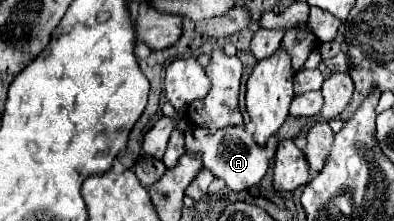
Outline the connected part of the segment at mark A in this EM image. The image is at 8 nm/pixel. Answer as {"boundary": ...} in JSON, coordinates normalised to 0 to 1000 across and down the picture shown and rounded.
{"boundary":[[[617,566],[571,575],[541,611],[530,611],[520,584],[480,575],[470,593],[470,647],[475,647],[480,692],[510,692],[515,756],[525,756],[546,801],[566,810],[586,864],[617,864],[617,855],[642,846],[647,828],[657,828],[668,810],[668,792],[678,783],[683,719],[703,683],[698,629],[683,629],[678,665],[657,665]]]}

